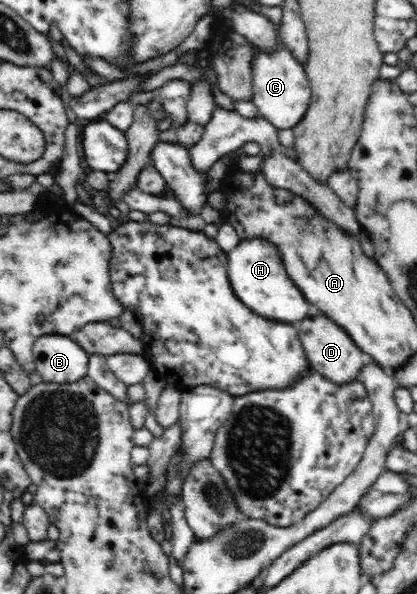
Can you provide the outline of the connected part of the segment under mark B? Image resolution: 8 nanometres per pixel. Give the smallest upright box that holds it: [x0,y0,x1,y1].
[33,334,88,383]

